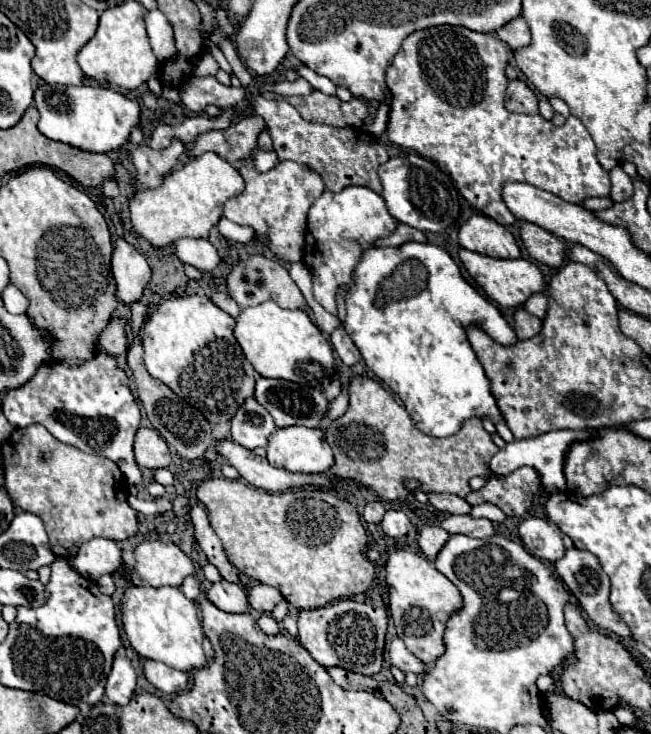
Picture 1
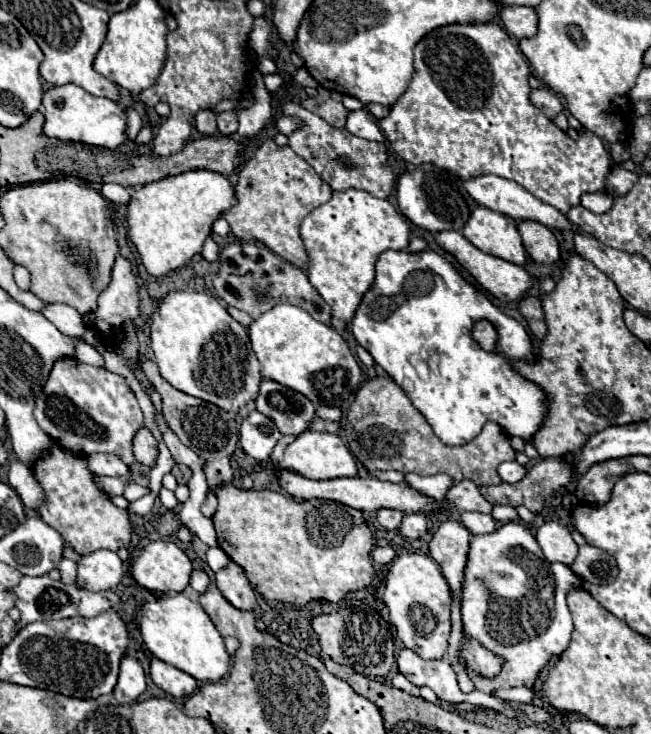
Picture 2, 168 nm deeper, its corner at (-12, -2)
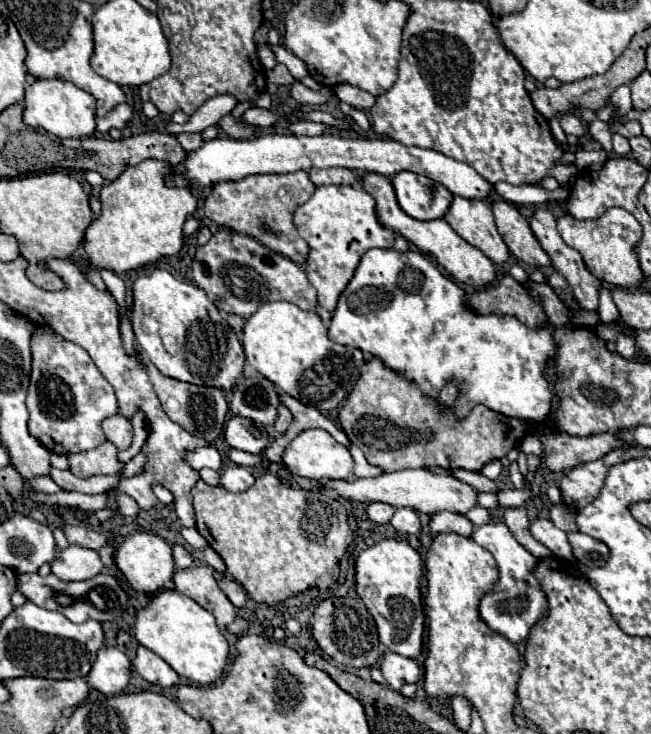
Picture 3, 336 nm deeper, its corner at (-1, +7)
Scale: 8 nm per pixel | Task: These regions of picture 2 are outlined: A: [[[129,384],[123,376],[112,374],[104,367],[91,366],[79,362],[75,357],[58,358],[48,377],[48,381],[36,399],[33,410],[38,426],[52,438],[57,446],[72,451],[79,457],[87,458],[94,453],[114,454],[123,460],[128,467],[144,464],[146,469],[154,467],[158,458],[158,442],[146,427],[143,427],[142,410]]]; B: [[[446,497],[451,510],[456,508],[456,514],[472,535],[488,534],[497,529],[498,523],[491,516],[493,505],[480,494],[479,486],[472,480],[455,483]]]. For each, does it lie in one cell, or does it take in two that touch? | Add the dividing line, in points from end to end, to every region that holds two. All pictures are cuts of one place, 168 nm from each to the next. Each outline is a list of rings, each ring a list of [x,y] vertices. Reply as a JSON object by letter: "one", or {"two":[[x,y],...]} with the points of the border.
{"A":{"two":[[142,426],[131,440],[131,452],[136,464]]},"B":{"two":[[490,514],[465,510],[459,515]]}}

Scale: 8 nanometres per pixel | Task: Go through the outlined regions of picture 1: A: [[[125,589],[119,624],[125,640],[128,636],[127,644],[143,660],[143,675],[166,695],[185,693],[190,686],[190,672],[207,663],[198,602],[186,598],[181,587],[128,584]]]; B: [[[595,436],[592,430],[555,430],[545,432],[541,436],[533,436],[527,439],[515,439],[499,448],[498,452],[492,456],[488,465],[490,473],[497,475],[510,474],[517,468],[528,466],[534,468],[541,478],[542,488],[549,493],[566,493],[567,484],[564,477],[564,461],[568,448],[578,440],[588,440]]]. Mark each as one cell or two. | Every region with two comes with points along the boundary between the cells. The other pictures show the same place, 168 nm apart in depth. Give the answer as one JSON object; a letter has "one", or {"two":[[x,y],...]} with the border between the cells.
{"A":{"two":[[143,660],[149,658],[163,661],[168,665],[189,673]]},"B":"one"}

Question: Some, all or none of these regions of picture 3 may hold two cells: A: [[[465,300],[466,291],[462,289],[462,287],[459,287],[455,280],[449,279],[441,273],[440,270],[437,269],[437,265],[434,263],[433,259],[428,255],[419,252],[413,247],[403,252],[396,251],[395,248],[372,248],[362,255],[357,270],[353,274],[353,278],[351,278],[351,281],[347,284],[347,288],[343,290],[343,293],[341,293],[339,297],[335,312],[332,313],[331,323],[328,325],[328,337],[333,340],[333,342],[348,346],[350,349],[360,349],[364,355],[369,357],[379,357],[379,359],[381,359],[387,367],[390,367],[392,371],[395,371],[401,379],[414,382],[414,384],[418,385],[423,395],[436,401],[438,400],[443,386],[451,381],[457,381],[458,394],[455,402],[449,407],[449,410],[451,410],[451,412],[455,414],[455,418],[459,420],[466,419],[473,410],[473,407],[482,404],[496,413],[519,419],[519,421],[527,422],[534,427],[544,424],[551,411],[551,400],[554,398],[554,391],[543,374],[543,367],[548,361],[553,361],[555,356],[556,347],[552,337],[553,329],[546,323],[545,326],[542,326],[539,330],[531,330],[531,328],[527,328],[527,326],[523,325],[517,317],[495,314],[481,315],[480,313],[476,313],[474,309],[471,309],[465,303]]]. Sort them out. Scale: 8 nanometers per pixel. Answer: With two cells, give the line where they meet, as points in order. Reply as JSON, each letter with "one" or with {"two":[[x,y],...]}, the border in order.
{"A":"one"}

